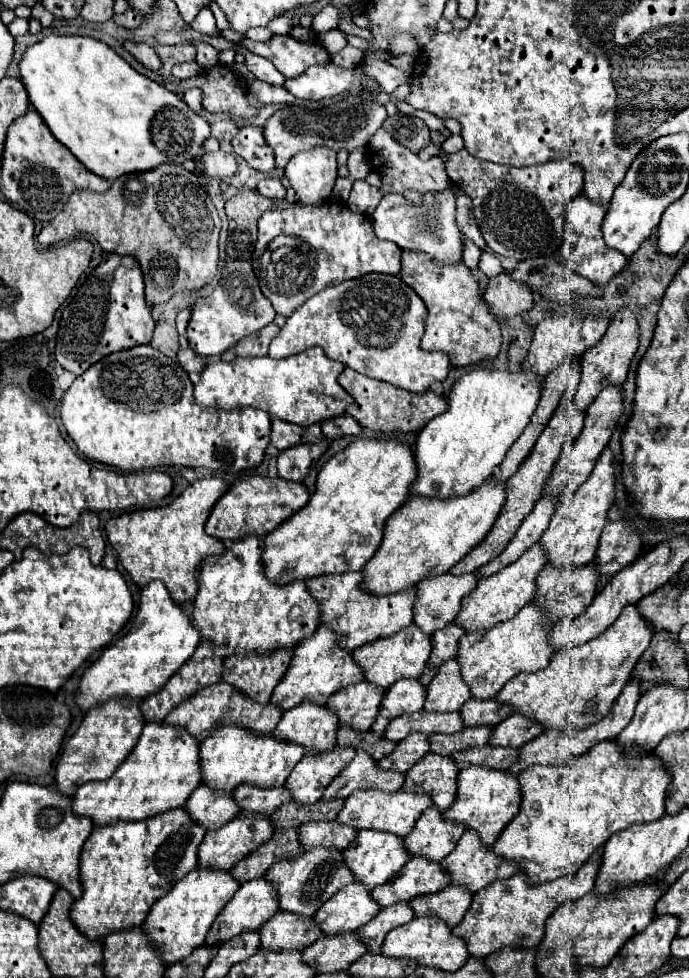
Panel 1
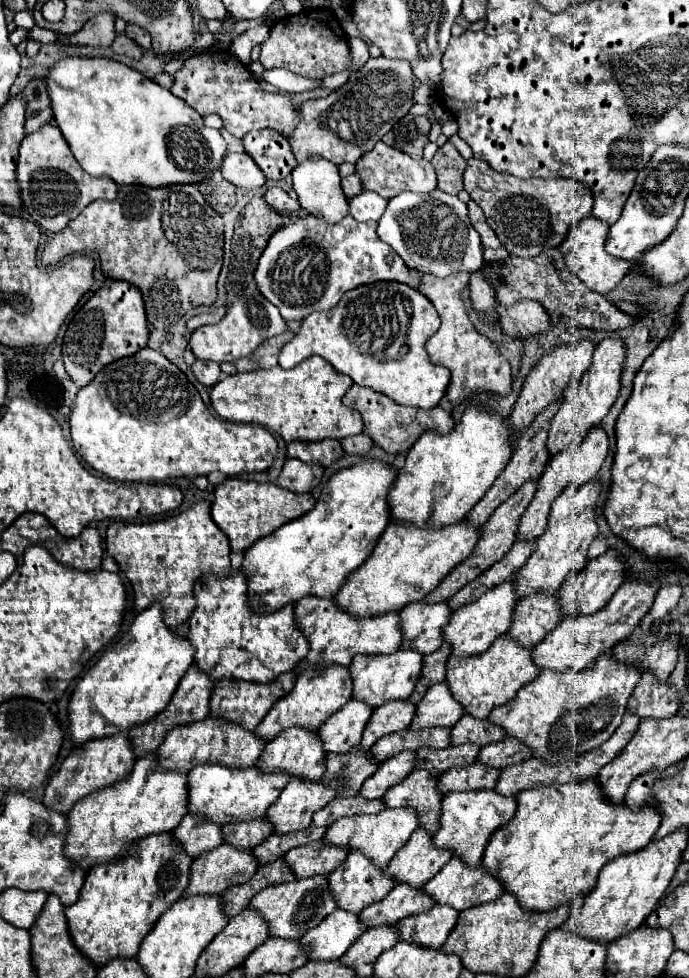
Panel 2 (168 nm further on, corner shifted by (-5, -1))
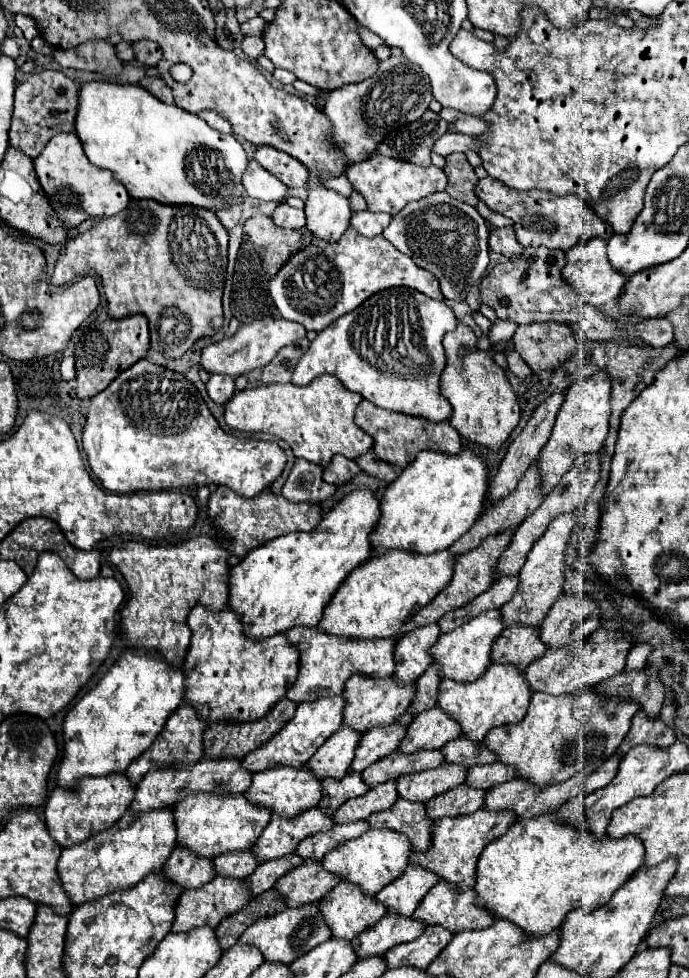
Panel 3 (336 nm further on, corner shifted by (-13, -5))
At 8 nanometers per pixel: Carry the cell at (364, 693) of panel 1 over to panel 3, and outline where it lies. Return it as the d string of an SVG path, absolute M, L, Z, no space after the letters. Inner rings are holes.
M341 726L331 738L327 738L327 742L311 756L311 760L307 762L307 768L311 768L311 772L315 772L315 778L323 780L323 778L343 778L347 774L349 764L353 762L353 754L355 748L361 740L361 734Z

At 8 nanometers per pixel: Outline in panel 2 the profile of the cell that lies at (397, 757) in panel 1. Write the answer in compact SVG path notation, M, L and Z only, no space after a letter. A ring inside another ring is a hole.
M399 752L399 756L385 760L383 766L369 780L365 780L361 796L365 798L383 796L391 786L405 780L411 774L411 770L415 770L415 752Z

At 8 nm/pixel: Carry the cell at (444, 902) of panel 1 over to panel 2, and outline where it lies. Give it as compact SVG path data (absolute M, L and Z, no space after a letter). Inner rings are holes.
M435 904L429 912L419 916L407 916L399 922L401 940L411 940L427 948L441 948L455 928L459 912L449 904Z

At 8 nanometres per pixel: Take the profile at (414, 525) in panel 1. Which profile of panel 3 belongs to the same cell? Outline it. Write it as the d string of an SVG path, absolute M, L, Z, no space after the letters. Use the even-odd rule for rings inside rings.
M389 550L373 556L355 568L347 580L339 586L339 592L331 598L331 604L323 610L319 626L331 636L343 636L353 640L389 638L413 618L417 610L429 604L451 580L455 558L449 550L435 554L415 554L403 550Z

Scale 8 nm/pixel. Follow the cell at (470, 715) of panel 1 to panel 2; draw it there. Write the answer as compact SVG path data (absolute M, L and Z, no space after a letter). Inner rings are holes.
M463 714L463 718L451 728L451 744L465 744L465 742L475 742L475 744L489 744L497 742L505 736L503 728L493 724L491 720L475 718L471 714Z

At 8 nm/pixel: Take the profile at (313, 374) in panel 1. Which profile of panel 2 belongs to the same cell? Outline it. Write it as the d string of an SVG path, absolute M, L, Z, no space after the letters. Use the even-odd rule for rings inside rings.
M309 356L309 360L297 364L291 370L283 370L281 366L273 366L273 368L263 368L263 370L253 370L253 372L231 374L231 376L227 376L211 386L209 398L211 398L213 410L219 414L219 418L231 420L231 422L261 424L261 426L281 434L285 442L291 442L291 440L319 442L325 438L341 440L345 436L353 436L353 434L359 434L363 430L363 422L361 422L359 412L355 412L353 408L349 408L341 402L343 394L351 388L351 384L353 384L353 380L349 376L343 376L341 372L335 372L331 368L331 364L327 364L327 360L323 360L321 356Z

